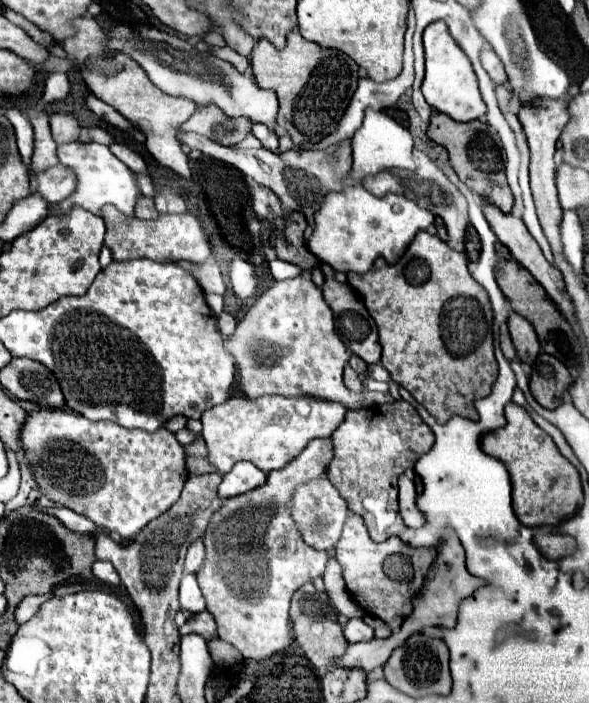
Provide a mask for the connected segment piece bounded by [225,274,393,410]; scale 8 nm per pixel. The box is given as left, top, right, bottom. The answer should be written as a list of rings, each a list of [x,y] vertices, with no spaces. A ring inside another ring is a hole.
[[[301,276],[275,282],[265,290],[249,312],[239,320],[237,330],[225,340],[225,348],[235,356],[239,386],[247,398],[265,394],[315,396],[341,402],[349,410],[393,402],[391,394],[355,394],[341,382],[341,362],[349,362],[351,352],[335,332],[333,314],[313,280]]]

